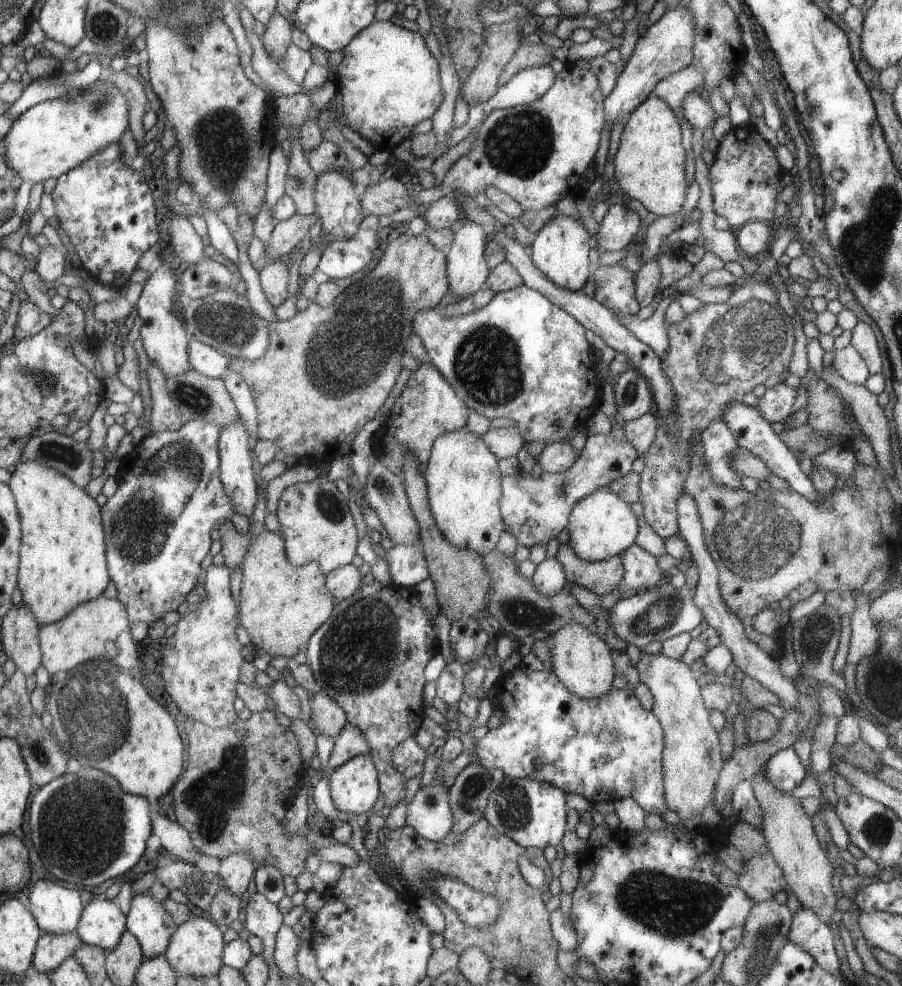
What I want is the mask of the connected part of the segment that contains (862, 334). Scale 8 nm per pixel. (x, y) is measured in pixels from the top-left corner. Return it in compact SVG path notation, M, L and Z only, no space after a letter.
M858 321L851 331L851 344L866 363L869 373L882 374L882 352L878 347L874 330L868 324Z

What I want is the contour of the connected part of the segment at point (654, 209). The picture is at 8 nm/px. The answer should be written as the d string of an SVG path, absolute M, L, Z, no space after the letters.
M649 96L631 112L624 125L614 160L616 183L623 194L640 202L646 211L658 217L672 216L682 208L689 186L684 176L684 162L686 150L673 108L665 100Z

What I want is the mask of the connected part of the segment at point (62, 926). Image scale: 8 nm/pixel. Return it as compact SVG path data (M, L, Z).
M35 878L27 900L31 911L36 912L36 920L40 920L39 929L48 934L73 934L84 910L80 894L76 890L66 890L58 882Z

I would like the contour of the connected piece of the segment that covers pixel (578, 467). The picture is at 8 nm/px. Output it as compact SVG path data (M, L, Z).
M613 433L598 434L587 438L574 466L564 472L542 472L537 478L530 471L523 471L516 476L504 474L500 512L506 530L517 539L518 546L546 546L567 528L571 511L577 502L600 488L612 490L616 480L630 474L632 464L638 457L638 452L628 440L616 438Z

